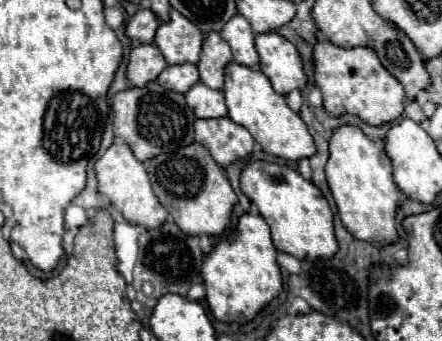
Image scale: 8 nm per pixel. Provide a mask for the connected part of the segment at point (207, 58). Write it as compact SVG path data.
M208 32L204 38L204 48L200 52L198 60L198 72L200 82L208 88L222 90L224 86L224 66L232 62L230 46L220 38L218 32Z

